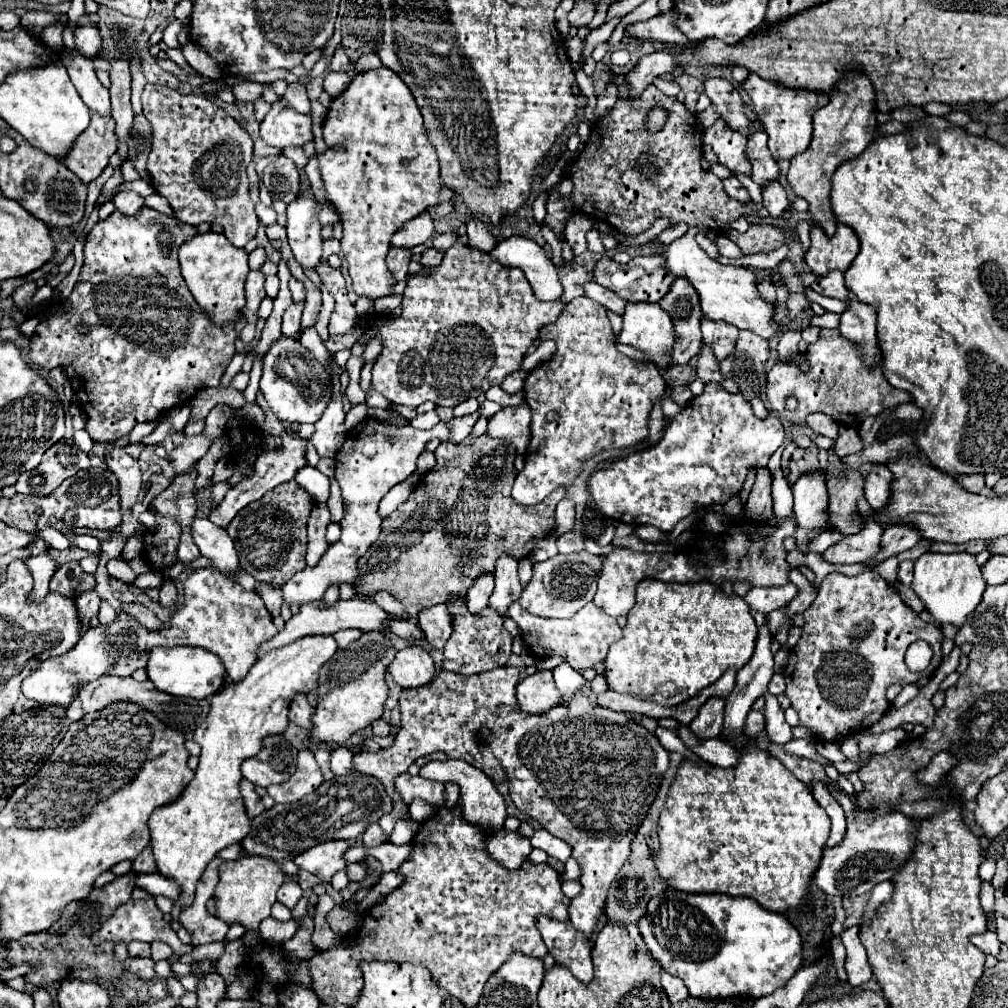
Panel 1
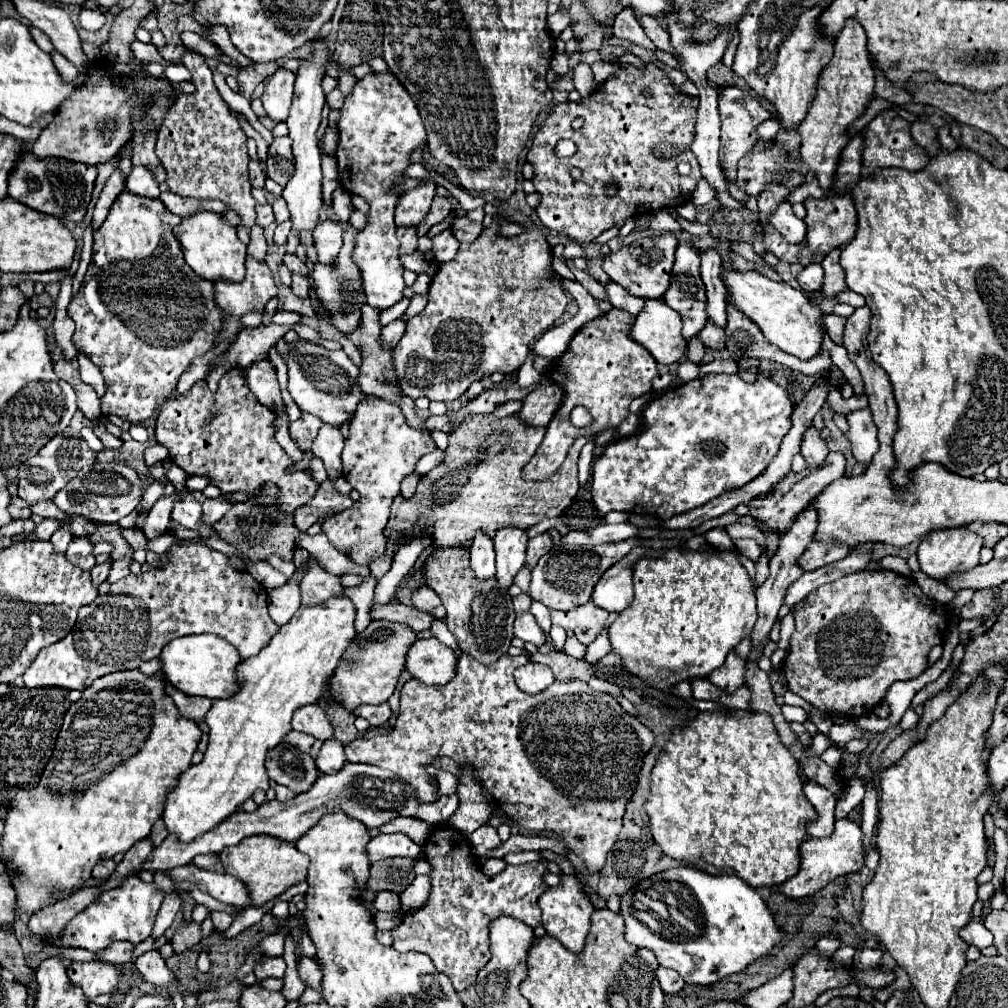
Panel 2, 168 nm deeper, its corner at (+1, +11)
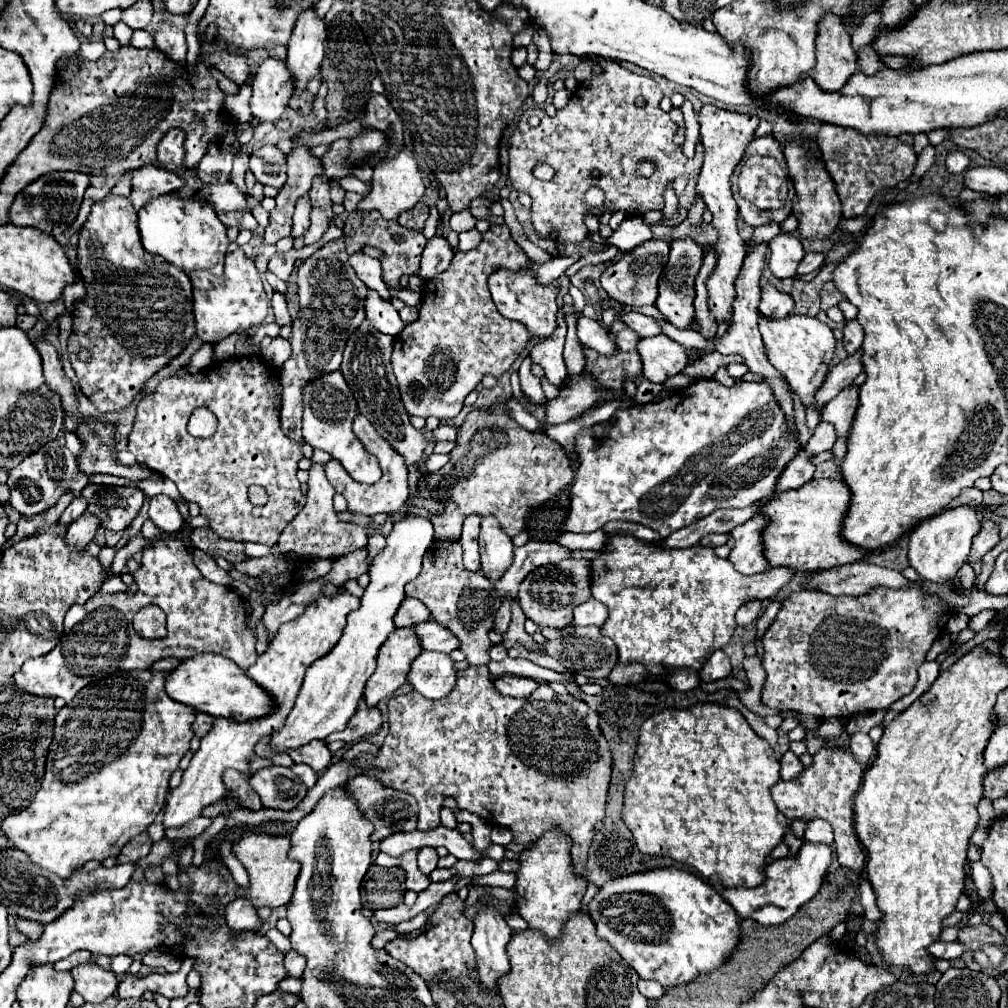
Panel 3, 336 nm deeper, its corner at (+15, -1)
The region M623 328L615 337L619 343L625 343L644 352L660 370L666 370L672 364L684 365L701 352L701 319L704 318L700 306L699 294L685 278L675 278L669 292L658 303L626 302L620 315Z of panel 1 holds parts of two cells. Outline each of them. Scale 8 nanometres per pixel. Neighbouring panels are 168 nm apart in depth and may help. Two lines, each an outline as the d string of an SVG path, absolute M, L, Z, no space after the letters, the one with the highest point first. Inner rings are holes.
M675 278L669 292L658 303L667 309L675 330L675 341L668 352L670 361L675 365L687 364L701 352L704 345L700 329L704 316L699 294L687 279Z
M626 302L626 307L620 316L623 319L623 328L615 337L617 342L641 350L662 371L672 366L668 352L675 341L675 330L667 309L662 308L659 303Z

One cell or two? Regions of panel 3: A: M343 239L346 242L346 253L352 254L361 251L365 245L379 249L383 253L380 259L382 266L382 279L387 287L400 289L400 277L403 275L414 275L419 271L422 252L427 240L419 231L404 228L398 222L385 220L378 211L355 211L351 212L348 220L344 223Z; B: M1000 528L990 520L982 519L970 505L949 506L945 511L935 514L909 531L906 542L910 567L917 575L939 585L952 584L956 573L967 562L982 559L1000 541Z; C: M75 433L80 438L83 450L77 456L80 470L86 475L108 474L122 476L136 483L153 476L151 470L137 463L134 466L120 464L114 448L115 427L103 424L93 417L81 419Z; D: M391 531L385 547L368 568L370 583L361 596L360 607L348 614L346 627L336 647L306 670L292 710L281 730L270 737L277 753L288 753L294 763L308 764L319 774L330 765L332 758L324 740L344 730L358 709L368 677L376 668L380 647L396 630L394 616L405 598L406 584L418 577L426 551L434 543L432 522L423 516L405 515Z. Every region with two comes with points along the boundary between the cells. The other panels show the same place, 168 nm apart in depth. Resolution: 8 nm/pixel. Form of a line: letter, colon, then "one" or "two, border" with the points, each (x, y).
A: one
B: two, border (981, 518), (979, 530), (971, 539), (967, 560)
C: one
D: two, border (323, 741), (314, 738), (298, 747), (291, 747), (287, 752)

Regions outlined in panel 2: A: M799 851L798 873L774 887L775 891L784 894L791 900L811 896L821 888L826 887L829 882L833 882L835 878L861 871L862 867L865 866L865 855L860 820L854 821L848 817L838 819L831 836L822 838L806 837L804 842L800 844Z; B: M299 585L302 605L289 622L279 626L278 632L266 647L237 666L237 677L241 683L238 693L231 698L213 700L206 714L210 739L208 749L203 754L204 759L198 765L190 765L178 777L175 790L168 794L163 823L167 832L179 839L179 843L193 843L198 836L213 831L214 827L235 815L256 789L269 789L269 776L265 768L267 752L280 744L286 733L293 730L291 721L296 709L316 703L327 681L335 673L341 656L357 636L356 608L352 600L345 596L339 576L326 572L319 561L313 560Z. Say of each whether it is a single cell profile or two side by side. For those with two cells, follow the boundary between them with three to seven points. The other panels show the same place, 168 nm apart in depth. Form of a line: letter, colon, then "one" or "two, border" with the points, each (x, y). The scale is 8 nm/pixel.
A: one
B: two, border (344, 595), (331, 595), (320, 603), (302, 604)

